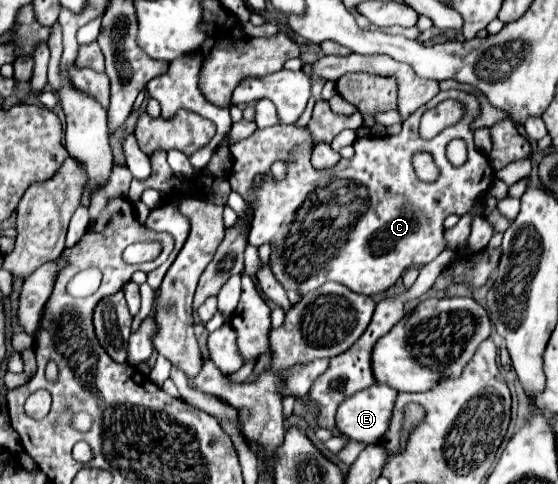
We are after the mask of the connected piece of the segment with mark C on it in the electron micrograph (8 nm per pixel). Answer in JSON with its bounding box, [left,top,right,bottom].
[226,90,494,304]

